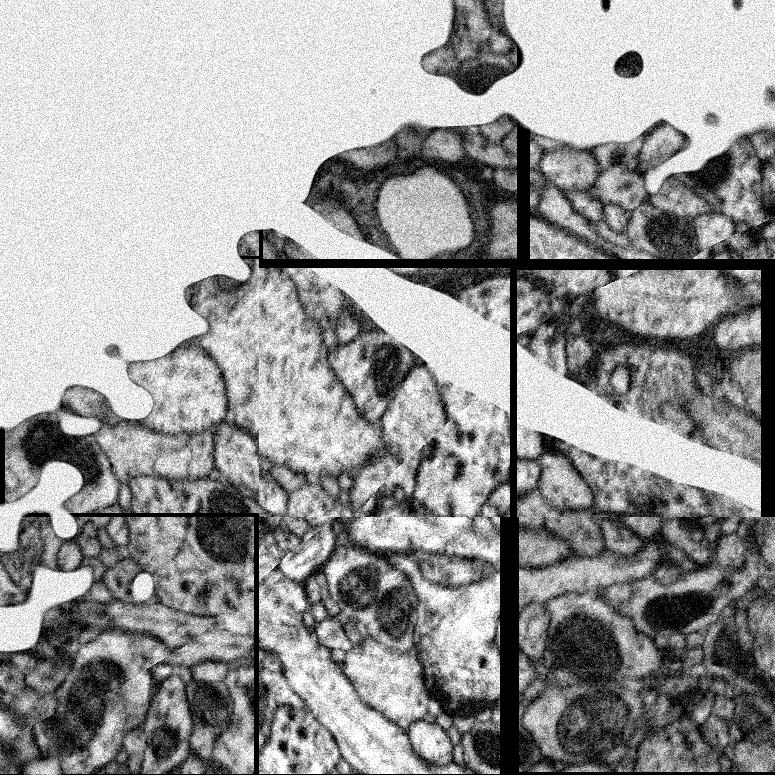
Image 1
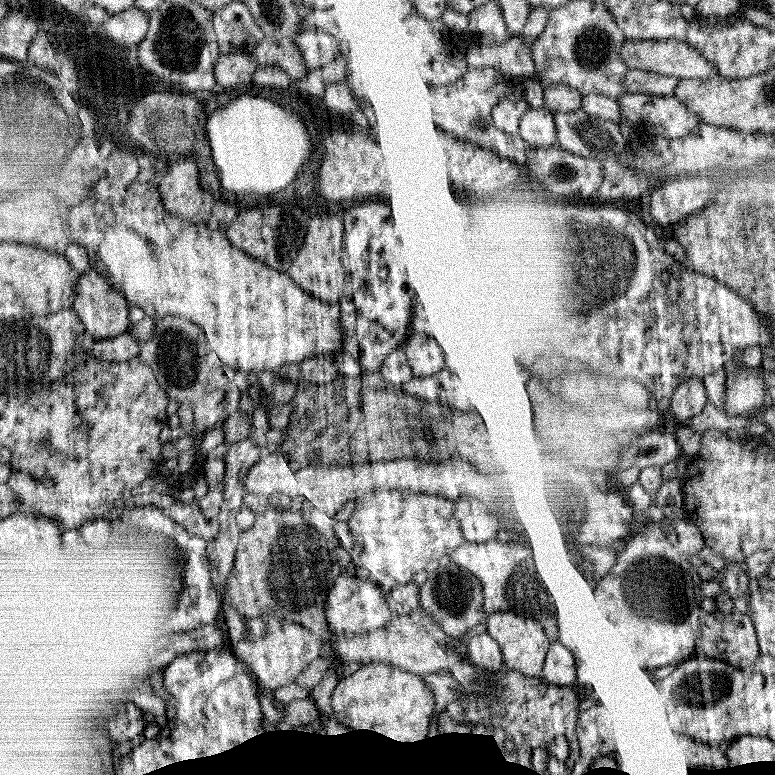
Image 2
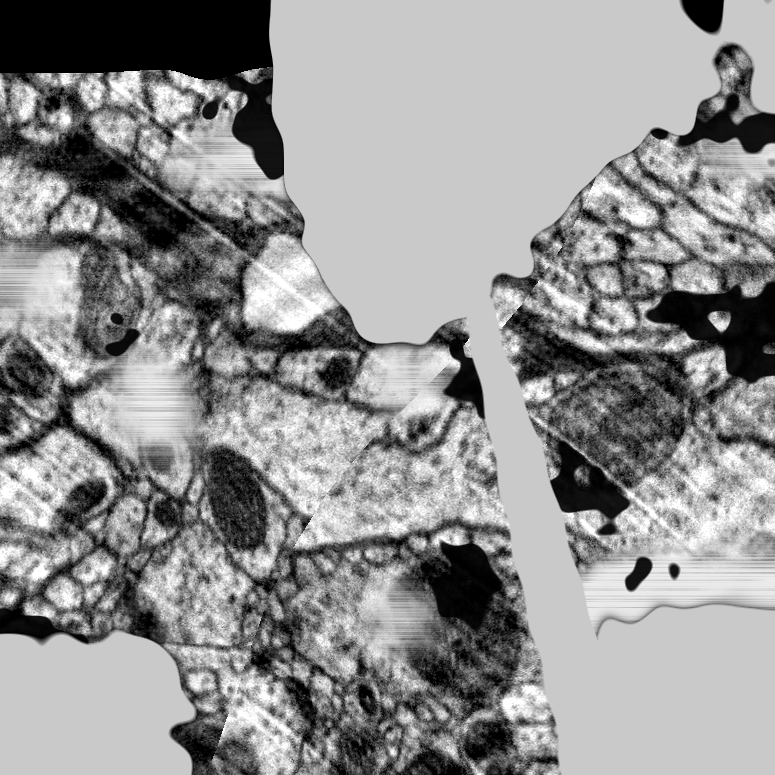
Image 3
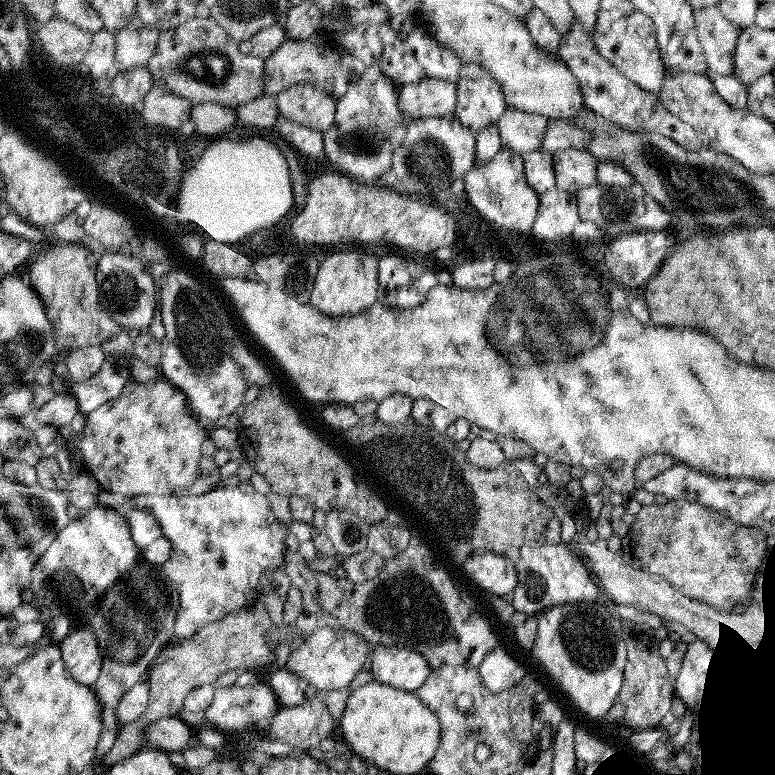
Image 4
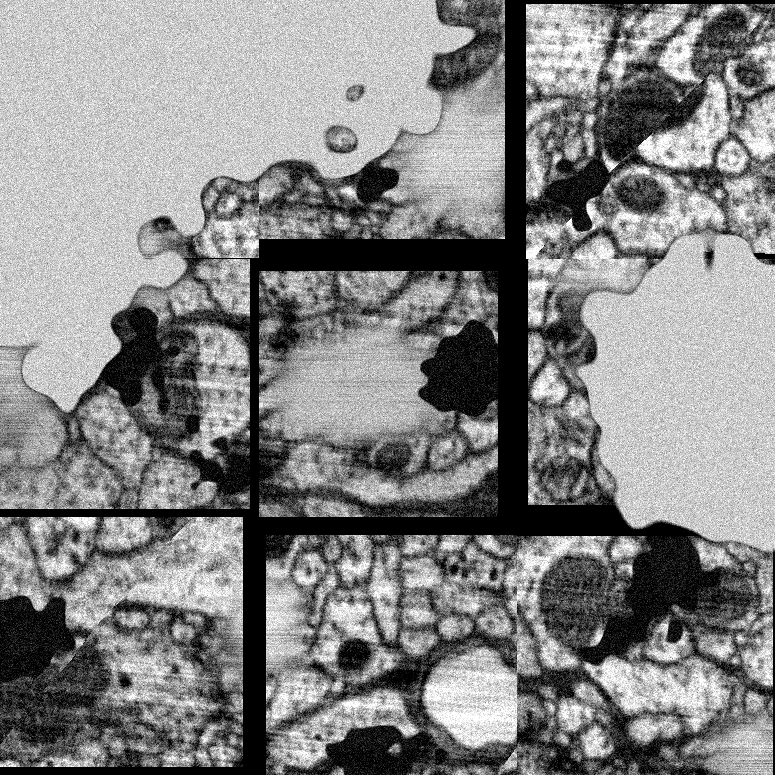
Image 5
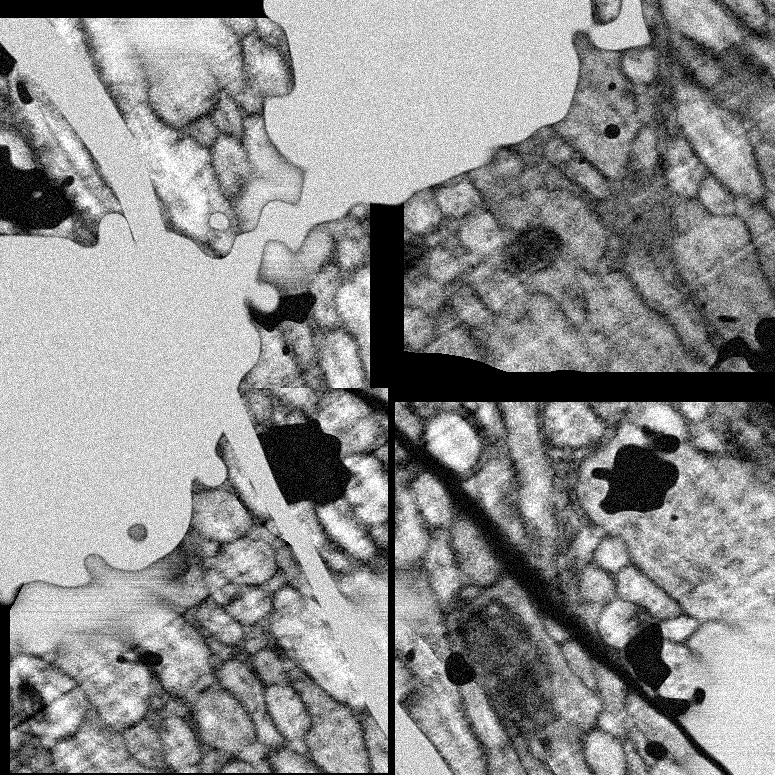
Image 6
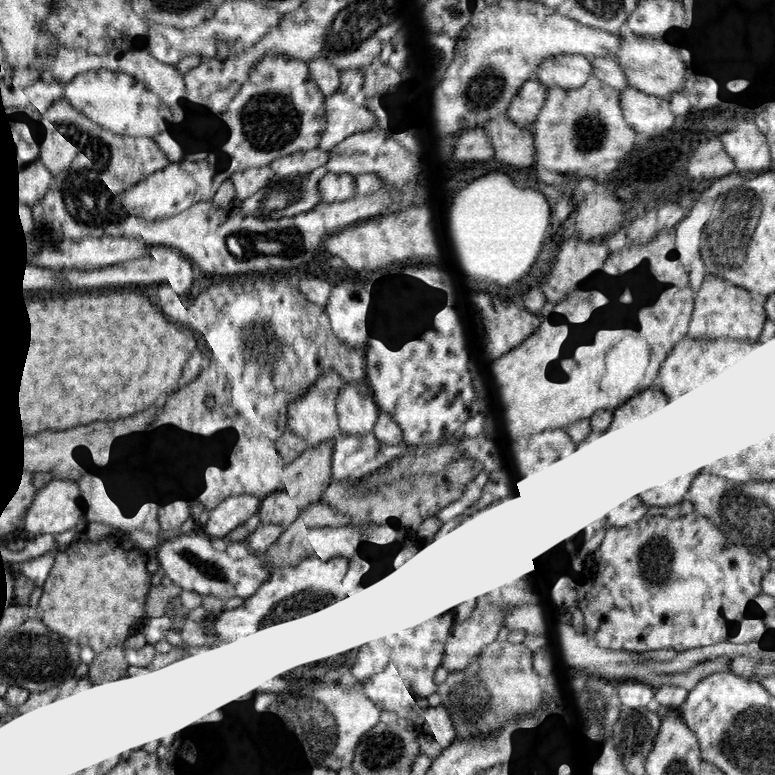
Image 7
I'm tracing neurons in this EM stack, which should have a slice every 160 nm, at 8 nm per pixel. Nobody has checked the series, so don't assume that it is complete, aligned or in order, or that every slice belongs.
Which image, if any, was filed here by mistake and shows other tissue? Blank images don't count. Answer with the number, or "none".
6

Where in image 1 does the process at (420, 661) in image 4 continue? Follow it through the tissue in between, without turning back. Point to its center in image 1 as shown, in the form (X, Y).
(432, 744)

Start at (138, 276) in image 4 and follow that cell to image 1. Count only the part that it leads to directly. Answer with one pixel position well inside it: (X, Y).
(234, 455)

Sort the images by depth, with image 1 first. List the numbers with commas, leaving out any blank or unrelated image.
1, 7, 2, 5, 3, 4

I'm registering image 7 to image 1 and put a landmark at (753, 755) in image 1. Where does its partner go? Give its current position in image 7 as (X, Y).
(144, 757)

